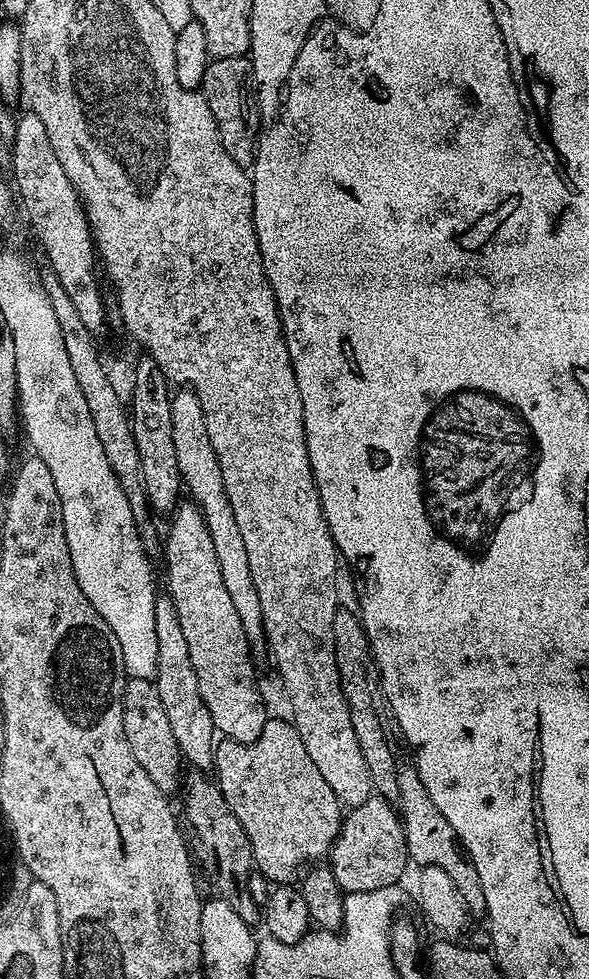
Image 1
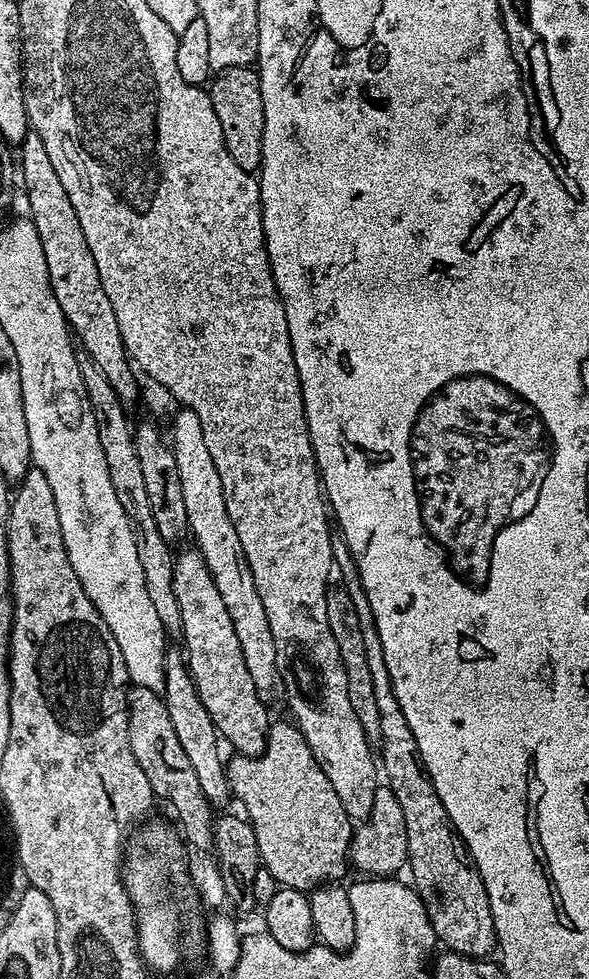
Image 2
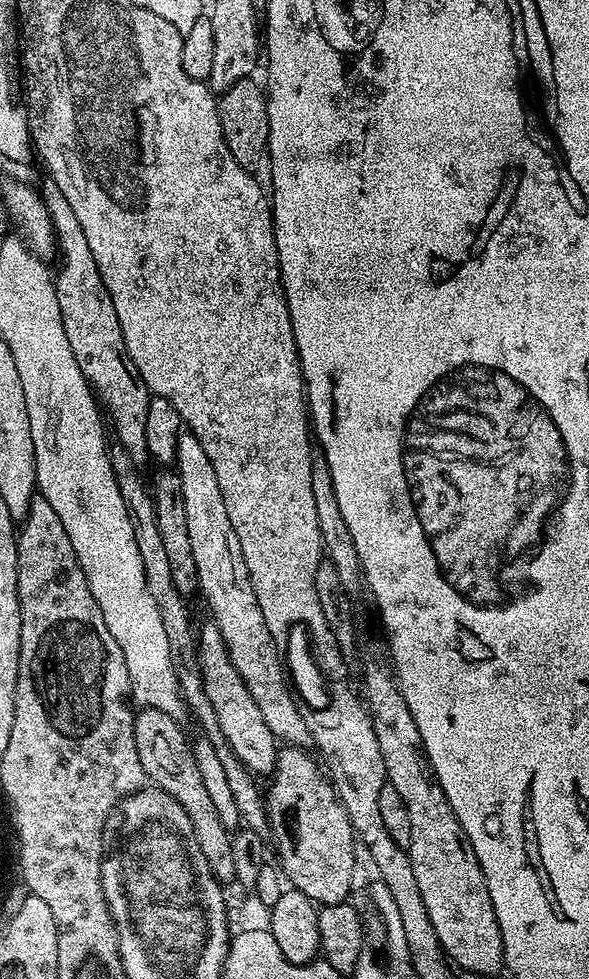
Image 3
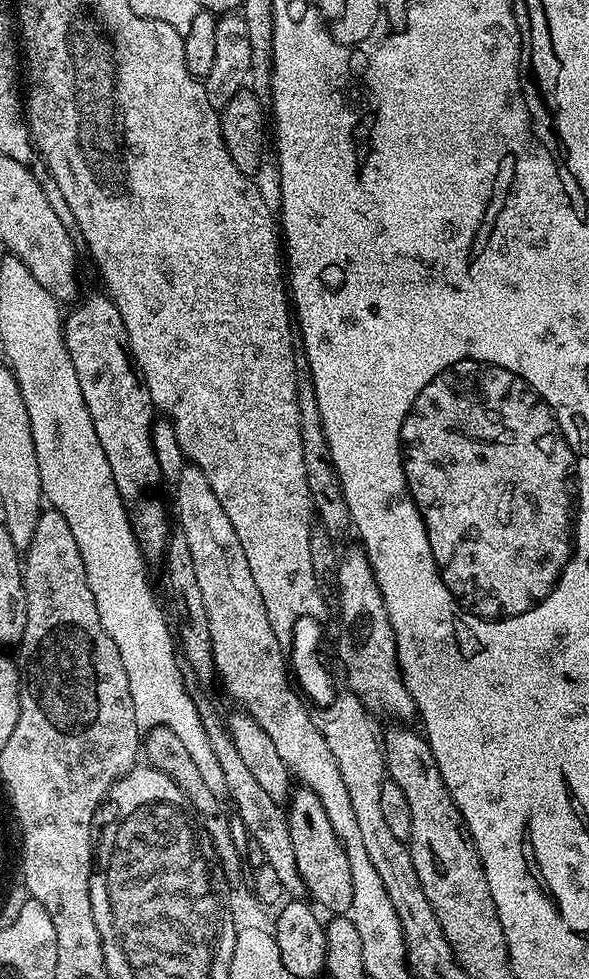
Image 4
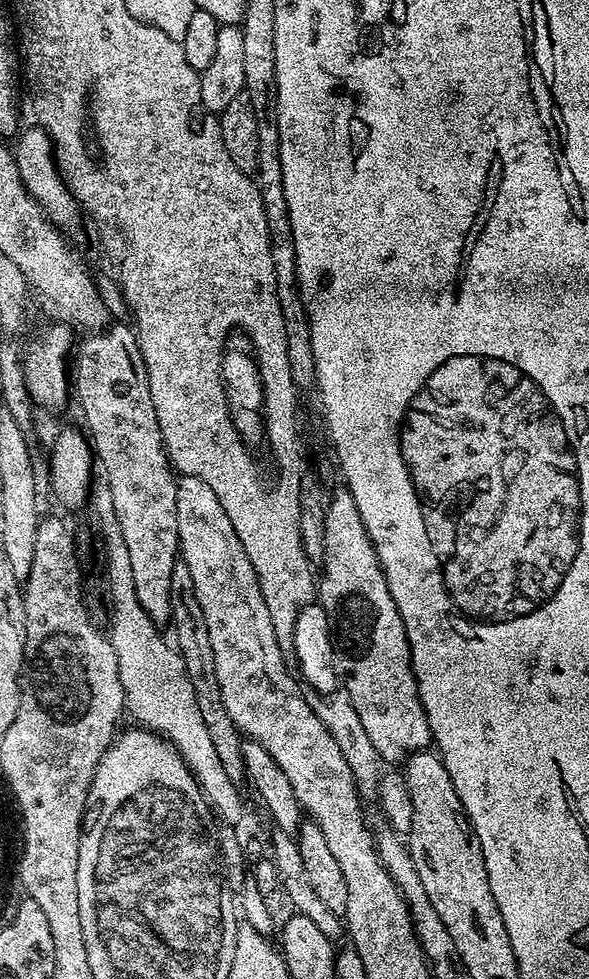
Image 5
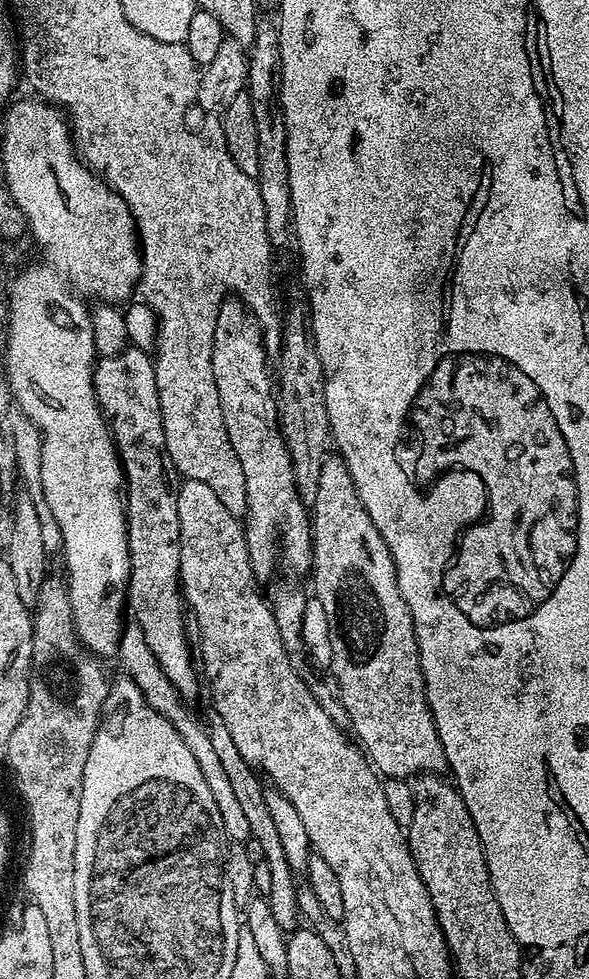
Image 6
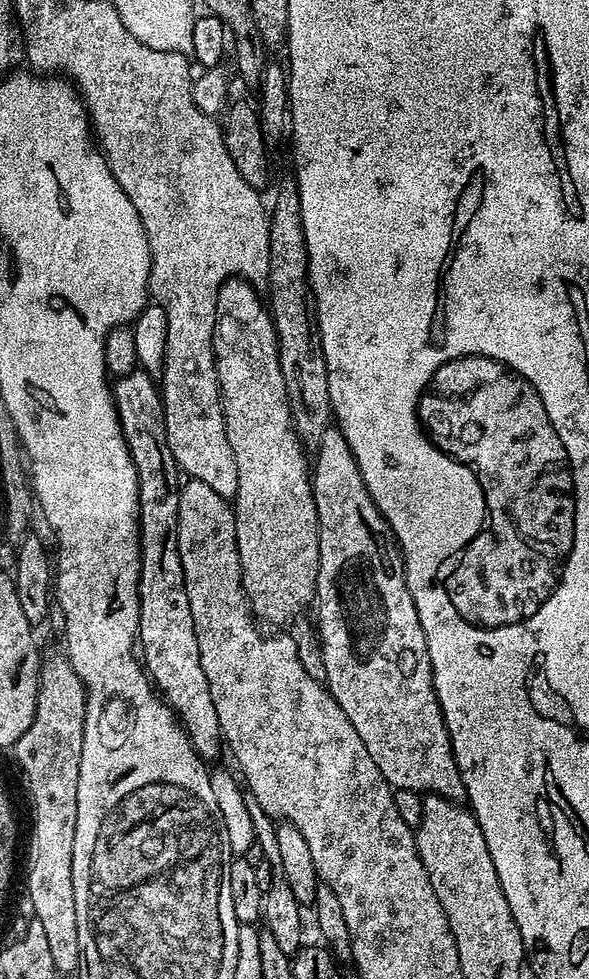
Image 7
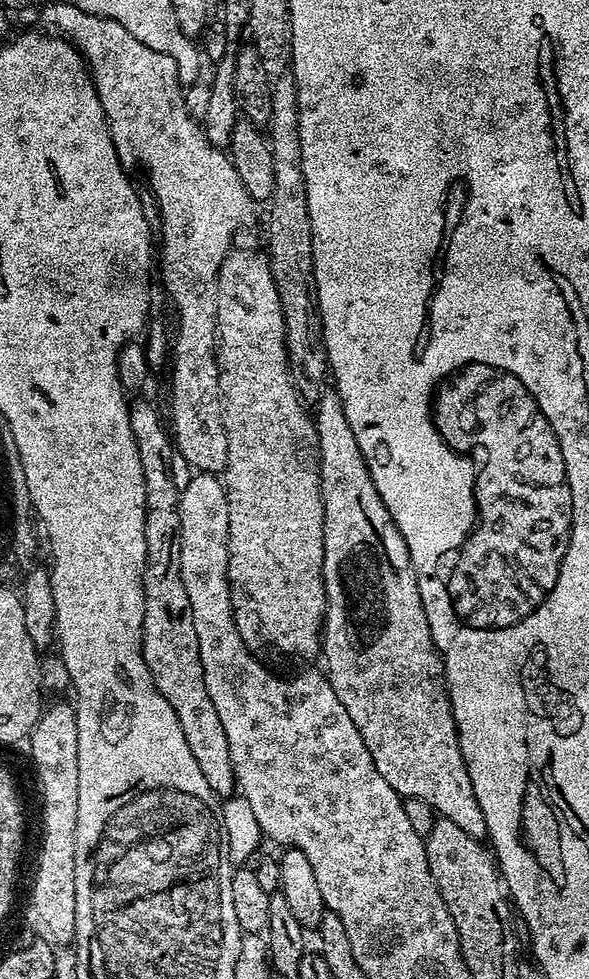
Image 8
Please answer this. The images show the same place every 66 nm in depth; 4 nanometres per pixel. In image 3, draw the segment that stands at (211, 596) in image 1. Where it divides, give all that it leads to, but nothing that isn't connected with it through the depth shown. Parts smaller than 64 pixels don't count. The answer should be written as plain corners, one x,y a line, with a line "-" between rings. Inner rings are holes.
215,622
199,625
196,637
196,653
202,670
202,682
206,686
206,695
214,706
214,714
218,717
218,726
222,729
222,738
226,738
228,749
241,760
254,774
271,773
276,766
278,741
270,726
266,726
266,718
262,718
262,710
258,710
258,702
246,690
246,682
242,682
242,674
230,662
230,654
226,650
226,642
222,642
222,634

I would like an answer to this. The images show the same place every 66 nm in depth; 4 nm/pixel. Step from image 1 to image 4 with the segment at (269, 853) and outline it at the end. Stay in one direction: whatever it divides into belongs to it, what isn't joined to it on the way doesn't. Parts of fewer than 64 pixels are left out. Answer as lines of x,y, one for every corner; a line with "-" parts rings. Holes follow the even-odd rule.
303,786
297,787
287,801
286,817
298,873
305,883
307,895
317,905
320,903
328,914
351,913
354,874
350,874
350,860
346,858
344,843
338,838
338,834
334,834
334,826
330,826
330,818
326,818
326,810
322,810
318,794

